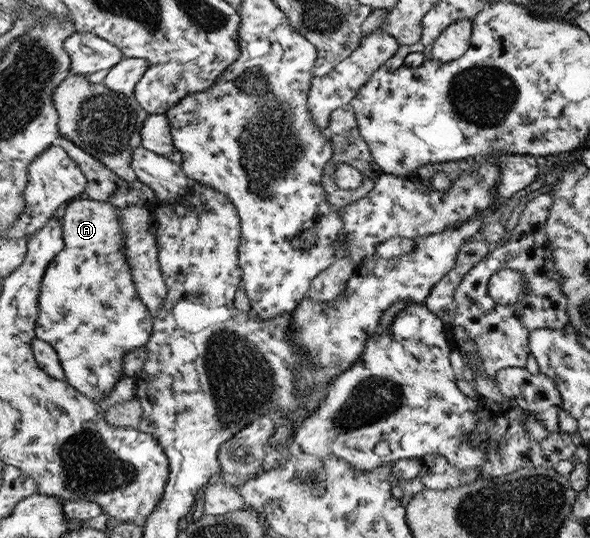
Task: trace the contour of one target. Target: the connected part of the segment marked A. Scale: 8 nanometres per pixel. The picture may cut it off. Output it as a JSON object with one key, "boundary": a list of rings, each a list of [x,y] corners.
{"boundary":[[[78,199],[73,201],[62,212],[64,221],[64,237],[67,242],[67,248],[59,254],[58,258],[54,260],[49,270],[46,272],[42,288],[41,298],[41,313],[38,322],[38,337],[45,342],[50,342],[60,354],[67,373],[67,382],[75,389],[86,394],[89,398],[103,402],[106,396],[115,390],[115,386],[119,386],[121,379],[127,376],[126,368],[126,354],[135,349],[142,349],[149,344],[154,333],[154,318],[155,316],[149,310],[149,307],[142,301],[138,293],[138,286],[135,282],[135,275],[133,274],[132,264],[129,262],[127,256],[127,242],[125,242],[126,230],[122,225],[123,221],[120,217],[120,207],[110,204],[109,202],[101,202],[95,199]]]}

